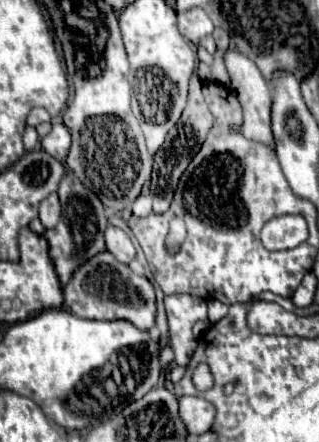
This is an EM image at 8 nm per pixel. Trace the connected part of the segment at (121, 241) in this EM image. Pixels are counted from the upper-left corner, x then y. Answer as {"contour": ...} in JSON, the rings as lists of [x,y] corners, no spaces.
{"contour":[[[113,225],[107,227],[105,243],[107,243],[107,251],[121,263],[129,263],[135,257],[135,247],[133,247],[129,235],[125,231],[121,231],[119,227],[113,227]]]}

